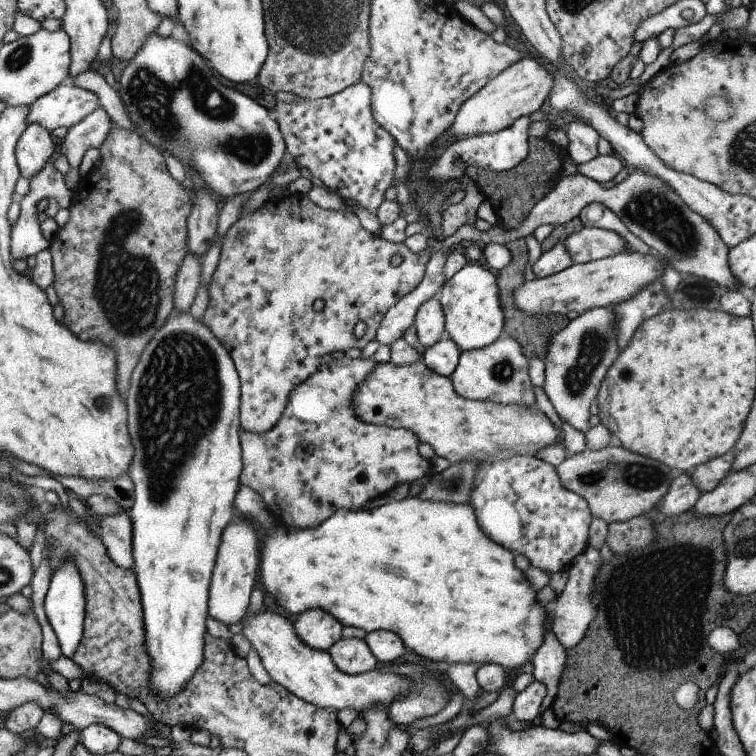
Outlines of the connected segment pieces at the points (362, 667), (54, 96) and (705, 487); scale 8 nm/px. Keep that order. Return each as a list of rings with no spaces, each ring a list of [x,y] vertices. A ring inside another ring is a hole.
[[[357,637],[341,638],[328,650],[332,655],[334,664],[343,673],[359,675],[374,671],[379,660],[371,653],[365,639]]]
[[[65,81],[29,106],[27,126],[38,123],[50,132],[59,126],[69,129],[99,106],[98,96],[93,91],[74,87],[69,81]]]
[[[732,448],[725,455],[698,465],[688,473],[702,492],[710,492],[728,476],[728,473],[732,473],[735,456],[735,450]]]

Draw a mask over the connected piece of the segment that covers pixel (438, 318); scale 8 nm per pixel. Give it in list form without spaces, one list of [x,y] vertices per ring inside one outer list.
[[[437,296],[424,301],[416,310],[413,326],[418,340],[426,347],[436,344],[445,334],[445,314]]]

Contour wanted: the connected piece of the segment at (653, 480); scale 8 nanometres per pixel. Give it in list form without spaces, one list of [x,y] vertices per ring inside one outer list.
[[[615,442],[599,451],[586,448],[581,453],[568,454],[556,470],[568,490],[582,495],[589,502],[593,518],[602,518],[608,525],[656,508],[676,476],[676,472],[664,463],[632,452]]]

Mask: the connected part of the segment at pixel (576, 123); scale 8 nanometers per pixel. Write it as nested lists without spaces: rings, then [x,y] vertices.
[[[574,119],[566,124],[566,132],[569,138],[566,152],[577,165],[599,155],[596,146],[599,134],[591,124]]]

